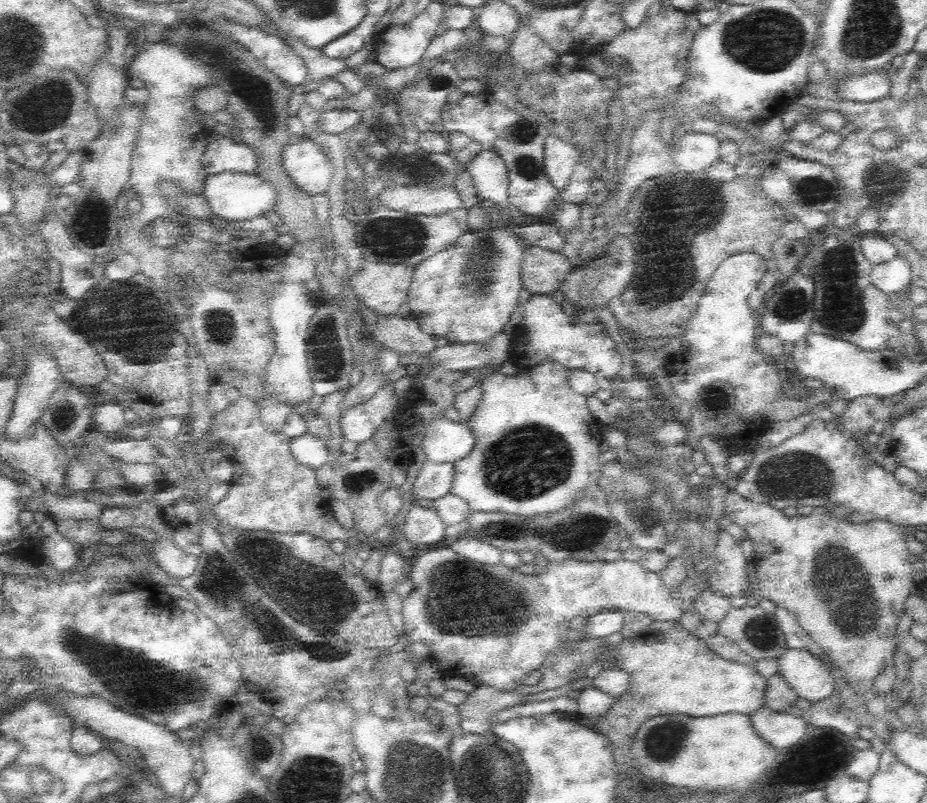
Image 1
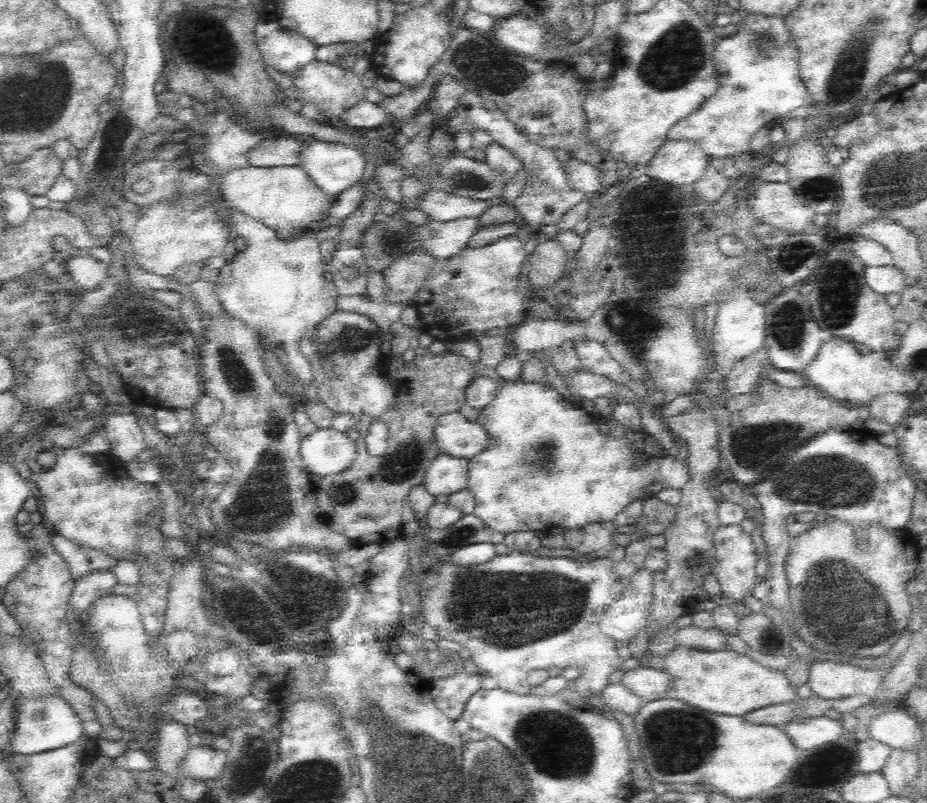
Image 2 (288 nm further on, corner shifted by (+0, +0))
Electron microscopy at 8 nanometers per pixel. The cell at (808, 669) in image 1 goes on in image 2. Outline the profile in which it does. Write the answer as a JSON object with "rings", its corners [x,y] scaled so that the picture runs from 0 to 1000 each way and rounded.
{"rings":[[[878,822],[874,832],[872,854],[876,857],[876,864],[889,872],[902,872],[902,869],[945,869],[949,859],[949,849],[954,842],[949,842],[943,834],[934,834],[919,827],[908,827],[900,822]]]}

